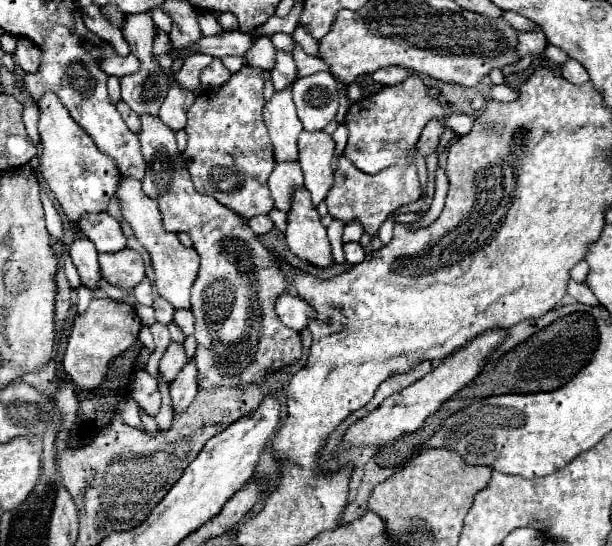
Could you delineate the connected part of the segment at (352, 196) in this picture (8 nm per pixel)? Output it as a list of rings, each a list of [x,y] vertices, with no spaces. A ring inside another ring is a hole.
[[[432,119],[420,139],[418,139],[418,145],[412,149],[412,153],[408,155],[408,159],[404,161],[398,161],[396,165],[376,173],[376,175],[368,175],[368,173],[362,173],[360,169],[356,169],[344,155],[340,157],[340,163],[338,163],[338,171],[334,175],[334,187],[330,189],[328,197],[326,197],[326,205],[328,205],[328,213],[342,221],[344,225],[348,225],[350,221],[360,221],[360,225],[364,227],[364,233],[368,233],[372,239],[378,237],[378,229],[380,225],[386,221],[386,217],[398,209],[400,205],[408,205],[412,201],[418,201],[420,195],[422,195],[422,187],[420,187],[420,179],[418,179],[418,169],[416,169],[416,155],[424,155],[428,157],[430,153],[436,151],[436,145],[438,145],[438,139],[444,131],[444,125],[438,121],[438,119]]]

